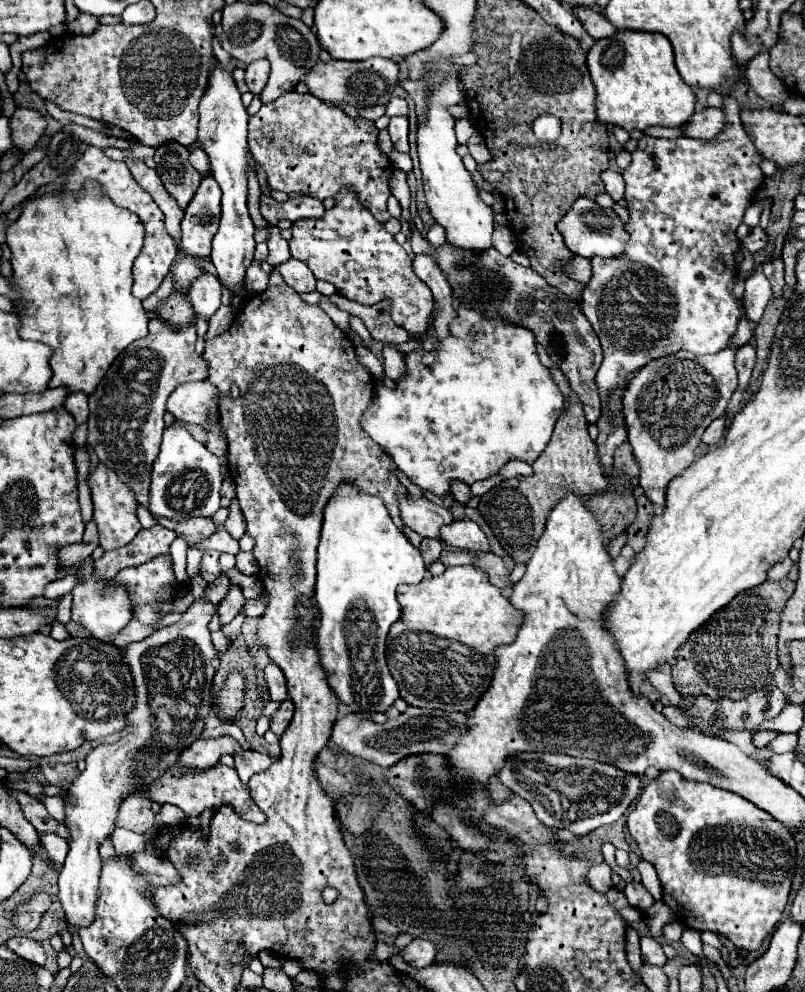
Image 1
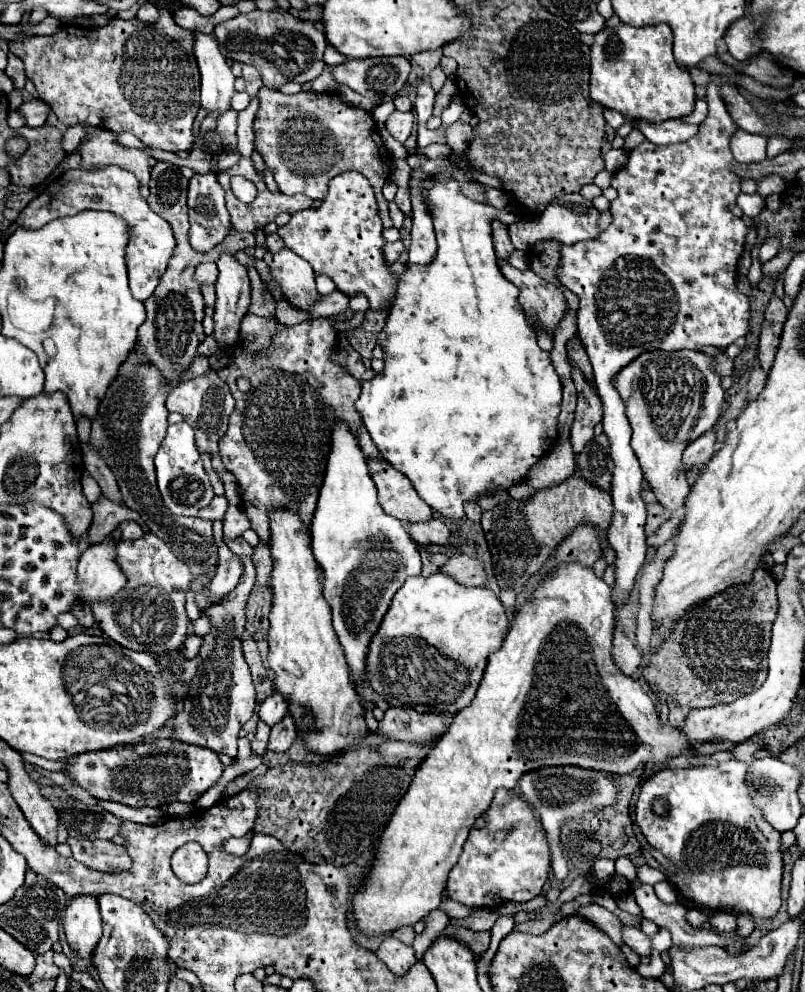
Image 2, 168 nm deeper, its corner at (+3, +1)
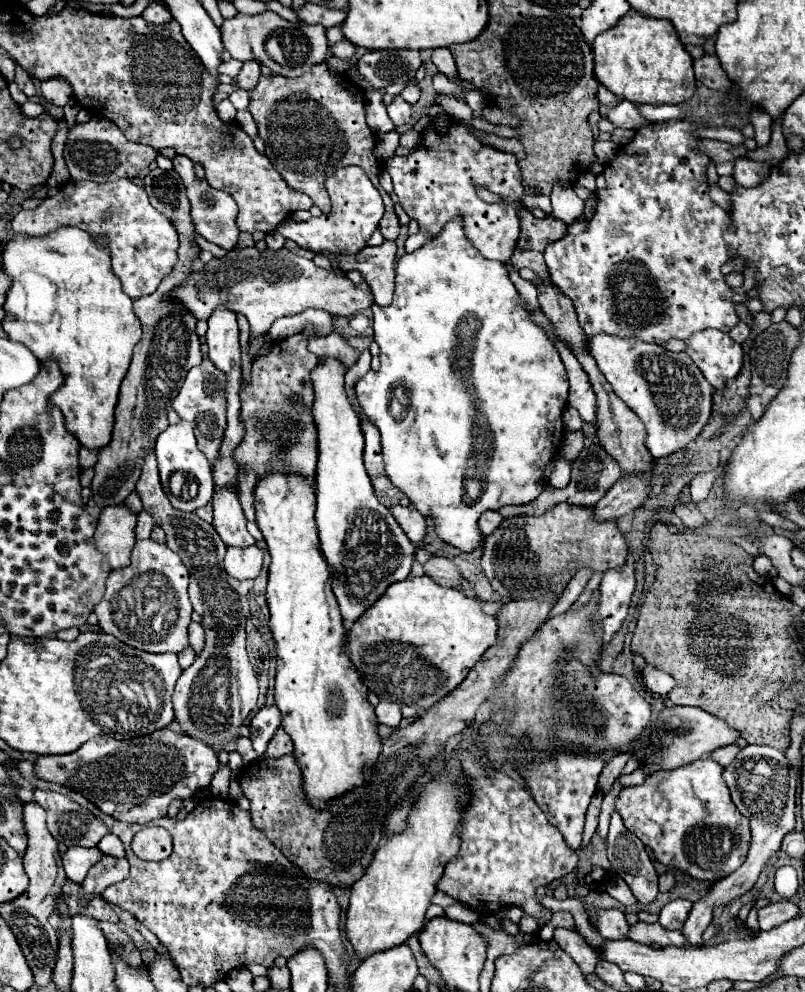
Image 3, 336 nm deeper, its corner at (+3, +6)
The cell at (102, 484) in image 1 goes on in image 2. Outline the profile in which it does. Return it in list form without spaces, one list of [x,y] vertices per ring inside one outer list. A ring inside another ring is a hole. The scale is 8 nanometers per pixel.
[[[122,521],[118,525],[120,533],[122,533],[122,539],[136,539],[136,537],[142,537],[142,527],[136,523],[136,521]]]

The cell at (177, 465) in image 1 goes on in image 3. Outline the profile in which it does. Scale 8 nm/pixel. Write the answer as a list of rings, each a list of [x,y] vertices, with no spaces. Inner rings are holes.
[[[182,420],[174,426],[168,426],[158,436],[156,460],[158,460],[162,488],[174,508],[184,510],[184,512],[194,512],[196,508],[206,506],[212,500],[214,482],[212,482],[212,474],[210,474],[210,462],[202,456],[202,452],[196,446],[192,424]]]

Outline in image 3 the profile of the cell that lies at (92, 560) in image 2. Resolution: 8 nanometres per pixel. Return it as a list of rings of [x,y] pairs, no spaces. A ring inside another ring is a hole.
[[[126,504],[108,506],[102,510],[96,530],[96,548],[108,558],[112,570],[128,566],[136,536],[136,512]]]

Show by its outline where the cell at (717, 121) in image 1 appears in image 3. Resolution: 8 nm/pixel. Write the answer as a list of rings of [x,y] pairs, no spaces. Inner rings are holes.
[[[622,100],[622,102],[616,104],[612,110],[608,110],[608,112],[604,114],[604,118],[608,118],[616,128],[632,128],[632,130],[638,130],[638,128],[650,124],[650,122],[646,122],[646,120],[638,114],[636,106],[634,106],[632,102],[626,102],[626,100]]]

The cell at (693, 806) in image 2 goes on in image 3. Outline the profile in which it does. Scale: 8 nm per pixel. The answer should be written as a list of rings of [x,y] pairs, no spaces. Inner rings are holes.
[[[700,758],[688,766],[676,770],[660,770],[650,774],[640,786],[622,788],[616,796],[614,810],[622,816],[624,826],[652,848],[656,860],[668,868],[686,872],[696,880],[716,882],[740,868],[748,856],[750,828],[748,820],[740,818],[736,806],[730,800],[728,786],[722,780],[722,766],[712,758]]]

